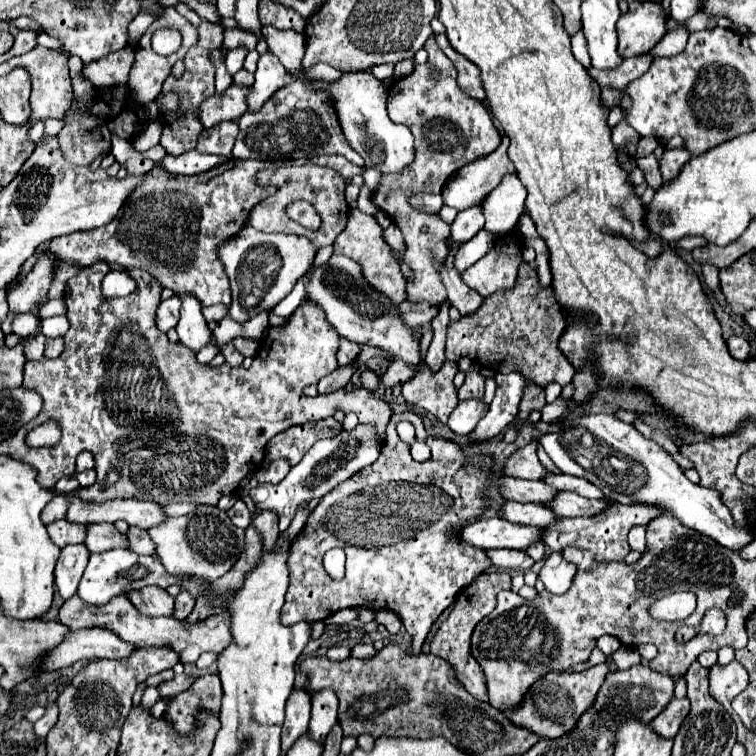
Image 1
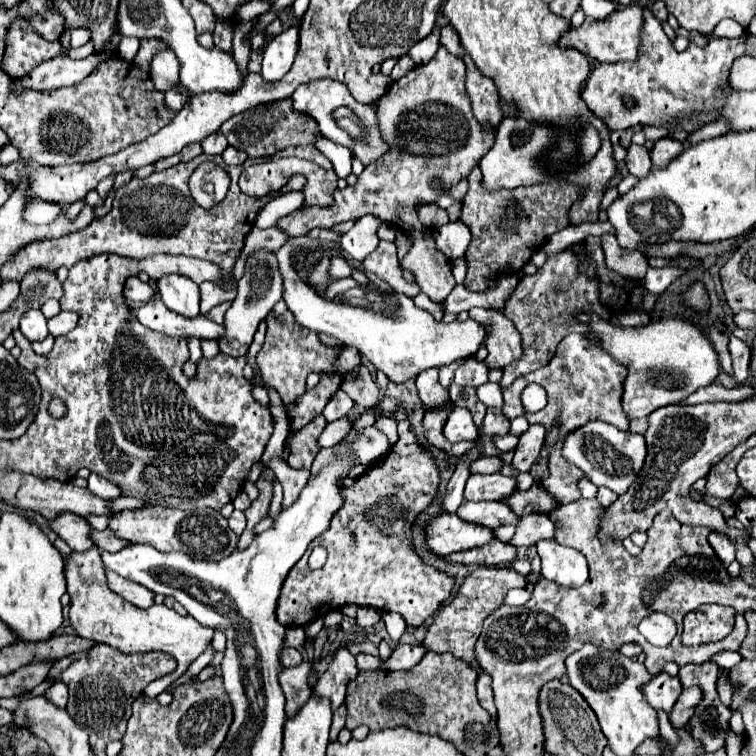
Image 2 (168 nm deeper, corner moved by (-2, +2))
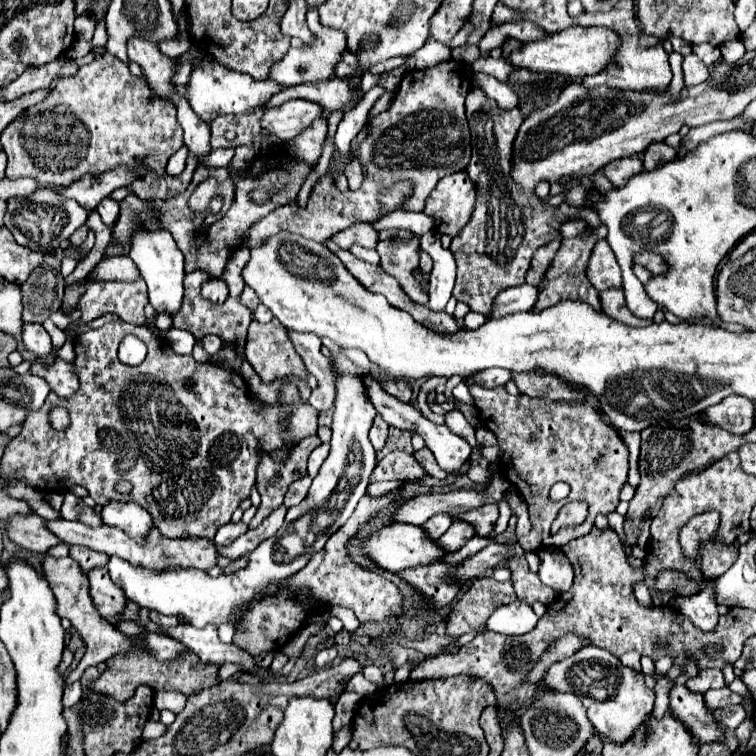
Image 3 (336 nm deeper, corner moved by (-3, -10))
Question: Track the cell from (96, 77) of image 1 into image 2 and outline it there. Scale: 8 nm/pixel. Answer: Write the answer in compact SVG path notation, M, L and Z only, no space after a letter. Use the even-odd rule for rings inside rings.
M97 52L83 60L71 60L69 56L57 56L53 60L39 64L31 74L21 78L17 84L25 88L33 88L33 90L57 90L63 86L75 86L83 82L87 76L91 76L91 72L95 72L99 62L109 60L109 58L115 58L115 54Z

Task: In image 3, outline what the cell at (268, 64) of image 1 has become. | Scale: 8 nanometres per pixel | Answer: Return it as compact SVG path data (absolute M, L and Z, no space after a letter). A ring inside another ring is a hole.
M316 10L307 11L306 23L308 28L312 30L314 42L310 42L304 48L290 48L288 54L280 62L276 62L270 70L270 78L284 84L284 86L298 86L298 84L312 84L312 82L320 82L320 80L330 80L336 72L336 66L342 62L342 52L346 52L344 32L320 24L320 16Z

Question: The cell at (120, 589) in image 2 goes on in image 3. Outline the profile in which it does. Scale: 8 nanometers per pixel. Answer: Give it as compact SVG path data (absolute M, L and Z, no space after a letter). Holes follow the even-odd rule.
M92 568L86 572L88 584L90 584L90 596L92 602L96 604L96 610L102 616L116 616L124 612L126 606L126 596L120 586L112 584L108 568Z

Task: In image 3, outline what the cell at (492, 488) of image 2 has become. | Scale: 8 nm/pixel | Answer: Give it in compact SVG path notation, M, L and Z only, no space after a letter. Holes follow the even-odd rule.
M452 490L452 492L424 492L414 498L408 498L394 514L392 522L404 522L422 526L428 518L436 514L452 514L458 516L462 512L468 512L470 508L482 506L482 494L470 492L470 490Z

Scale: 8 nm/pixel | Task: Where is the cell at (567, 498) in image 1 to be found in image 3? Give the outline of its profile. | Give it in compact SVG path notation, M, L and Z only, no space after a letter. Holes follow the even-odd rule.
M484 504L480 508L472 508L472 510L464 512L464 516L456 516L456 518L476 526L476 536L486 536L494 528L494 522L498 520L498 506Z

